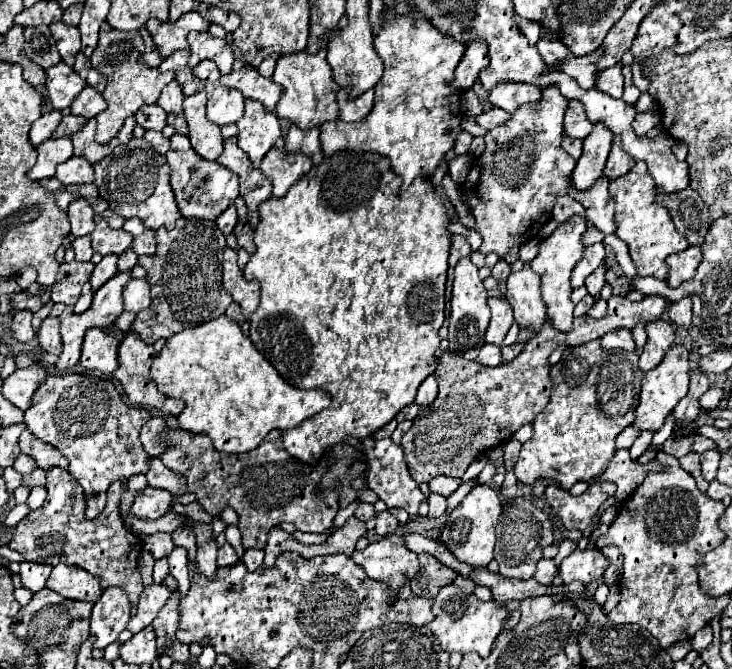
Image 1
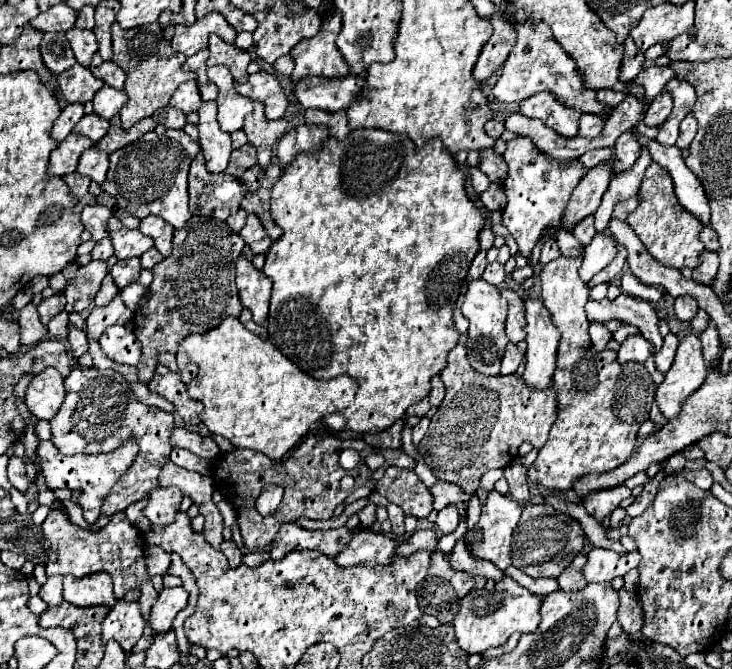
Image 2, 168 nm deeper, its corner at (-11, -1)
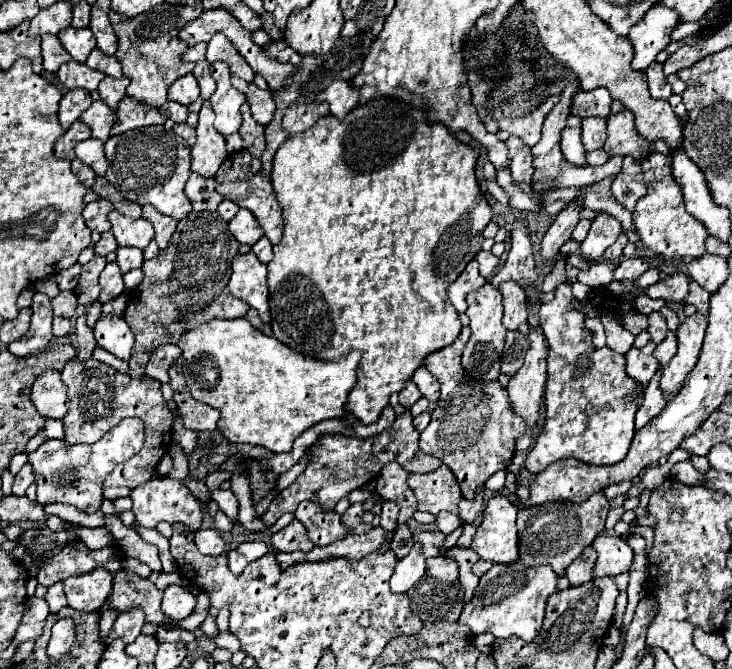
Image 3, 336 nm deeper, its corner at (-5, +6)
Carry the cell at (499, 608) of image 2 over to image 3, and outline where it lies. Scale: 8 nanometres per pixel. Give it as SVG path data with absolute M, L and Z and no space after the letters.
M521 562L493 564L493 568L485 576L481 576L473 598L463 606L459 624L465 624L473 636L489 632L495 638L519 636L521 640L531 642L541 628L545 600L555 590L557 574L549 566L527 568Z

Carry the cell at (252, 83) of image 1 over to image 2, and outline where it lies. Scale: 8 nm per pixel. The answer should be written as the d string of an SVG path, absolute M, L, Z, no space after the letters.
M265 71L249 75L247 83L235 83L235 91L253 101L261 101L265 105L267 119L281 119L287 109L287 97L279 81Z

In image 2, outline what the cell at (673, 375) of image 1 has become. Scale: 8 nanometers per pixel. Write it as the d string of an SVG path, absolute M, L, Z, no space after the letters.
M687 335L681 339L673 367L667 371L665 381L657 387L655 401L667 419L675 419L681 411L681 403L697 387L701 387L707 377L707 367L703 361L703 347L697 335Z

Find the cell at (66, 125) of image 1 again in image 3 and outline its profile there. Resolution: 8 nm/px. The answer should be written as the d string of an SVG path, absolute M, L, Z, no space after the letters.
M95 100L79 118L81 122L85 122L89 128L91 128L91 136L101 140L101 142L107 142L109 138L109 130L115 122L115 116L113 116L113 110L101 102L101 100Z

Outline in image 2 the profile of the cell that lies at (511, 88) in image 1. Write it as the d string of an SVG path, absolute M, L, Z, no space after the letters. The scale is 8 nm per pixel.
M539 93L521 103L521 113L531 119L541 119L547 127L557 131L561 137L575 137L579 133L579 111L563 107L553 95Z

